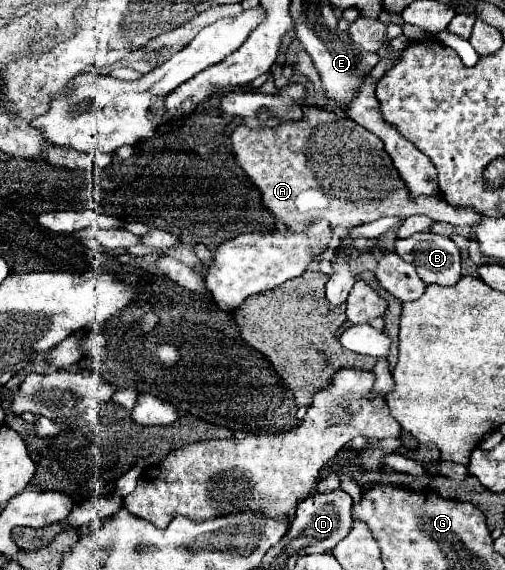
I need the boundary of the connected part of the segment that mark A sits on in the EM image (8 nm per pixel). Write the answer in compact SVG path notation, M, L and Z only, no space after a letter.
M305 106L305 118L293 122L279 122L277 126L249 128L245 124L239 124L231 134L231 142L237 164L257 186L263 206L293 232L301 232L305 230L305 226L309 226L309 222L321 218L329 220L331 228L343 230L353 228L357 224L379 220L383 216L397 216L403 220L413 214L425 214L435 222L447 222L453 226L473 226L481 220L481 214L473 212L471 208L449 206L439 196L413 198L405 182L401 182L393 166L393 160L389 160L389 154L385 158L383 142L351 118L345 118L341 114L337 116L335 112L325 110L321 106Z

